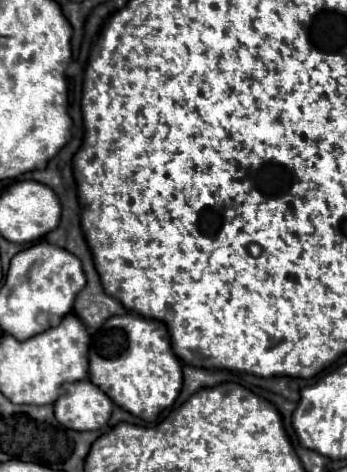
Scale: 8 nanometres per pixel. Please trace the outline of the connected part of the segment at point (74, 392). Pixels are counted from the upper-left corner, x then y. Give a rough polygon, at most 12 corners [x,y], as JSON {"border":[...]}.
{"border":[[90,380],[66,384],[54,402],[70,430],[100,430],[114,404]]}

